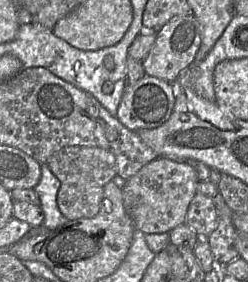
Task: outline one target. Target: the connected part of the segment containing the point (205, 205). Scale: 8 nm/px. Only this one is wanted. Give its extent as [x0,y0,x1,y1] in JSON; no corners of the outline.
[185,193,218,239]

